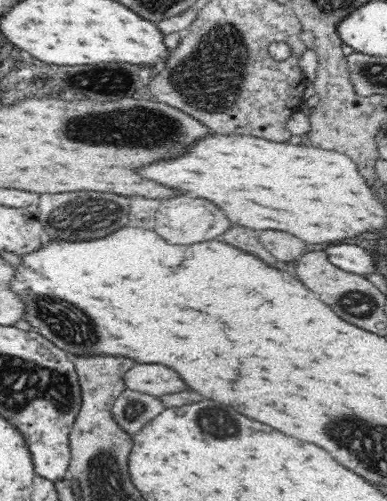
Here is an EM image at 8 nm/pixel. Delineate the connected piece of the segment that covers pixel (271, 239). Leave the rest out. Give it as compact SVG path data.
M260 230L259 242L276 258L277 261L294 263L301 259L307 243L293 234L279 230Z

